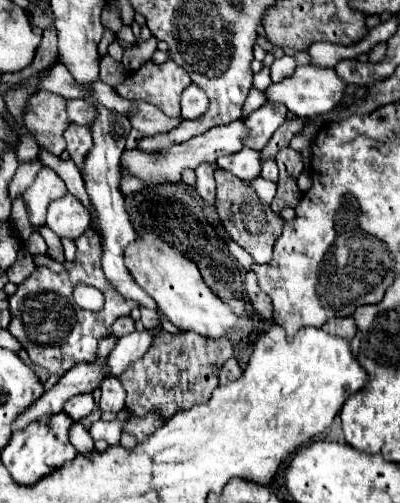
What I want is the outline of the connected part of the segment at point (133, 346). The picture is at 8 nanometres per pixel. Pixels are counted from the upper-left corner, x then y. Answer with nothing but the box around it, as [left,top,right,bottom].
[108,330,154,376]

